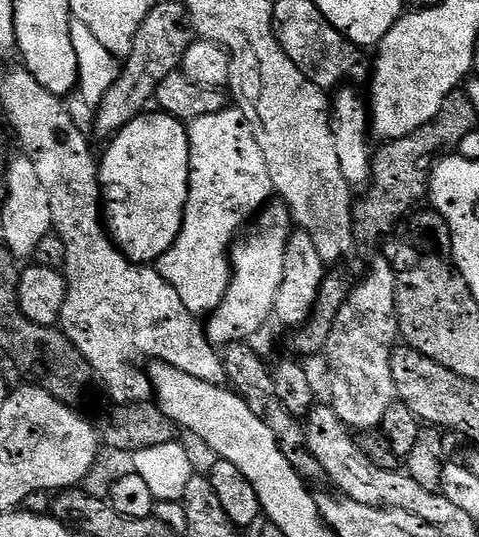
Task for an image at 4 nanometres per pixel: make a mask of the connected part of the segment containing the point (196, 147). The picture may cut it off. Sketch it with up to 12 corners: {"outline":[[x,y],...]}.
{"outline":[[238,108],[189,124],[183,227],[160,276],[207,316],[273,191]]}

